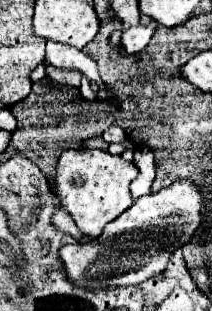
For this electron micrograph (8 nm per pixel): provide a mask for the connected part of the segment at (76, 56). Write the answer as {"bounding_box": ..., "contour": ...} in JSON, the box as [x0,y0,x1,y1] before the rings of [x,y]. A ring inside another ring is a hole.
{"bounding_box":[46,41,108,99],"contour":[[[46,41],[46,63],[56,65],[56,67],[72,67],[72,69],[82,71],[90,81],[96,81],[100,85],[98,97],[108,99],[106,87],[98,75],[98,65],[94,63],[94,59],[84,55],[80,49],[74,49],[72,45],[64,45],[64,43]]]}

